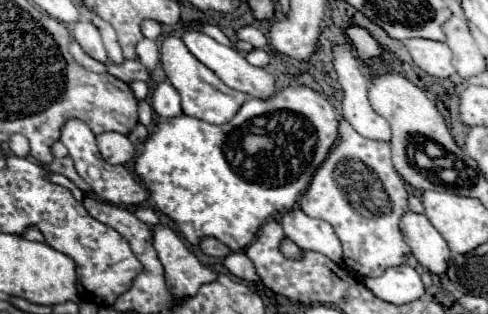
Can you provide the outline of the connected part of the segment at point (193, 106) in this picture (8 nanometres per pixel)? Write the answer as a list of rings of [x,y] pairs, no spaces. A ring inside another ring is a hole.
[[[170,36],[162,42],[160,62],[162,62],[162,68],[164,68],[170,84],[178,90],[178,94],[182,98],[182,112],[186,116],[192,116],[192,118],[198,118],[198,120],[204,120],[210,124],[226,124],[228,120],[232,120],[232,116],[238,112],[238,108],[248,100],[248,96],[244,92],[228,88],[212,70],[208,70],[200,60],[196,60],[180,38]]]

